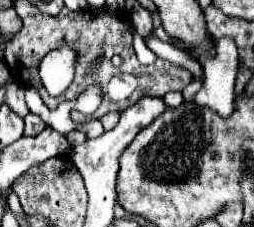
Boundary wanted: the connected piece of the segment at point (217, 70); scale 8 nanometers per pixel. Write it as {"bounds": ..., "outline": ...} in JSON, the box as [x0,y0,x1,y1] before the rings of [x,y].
{"bounds":[194,37,238,118],"outline":[[[228,37],[216,44],[216,56],[200,56],[204,68],[204,80],[200,92],[194,96],[194,104],[210,108],[220,118],[228,118],[234,112],[234,78],[238,70],[238,50],[234,40]]]}

